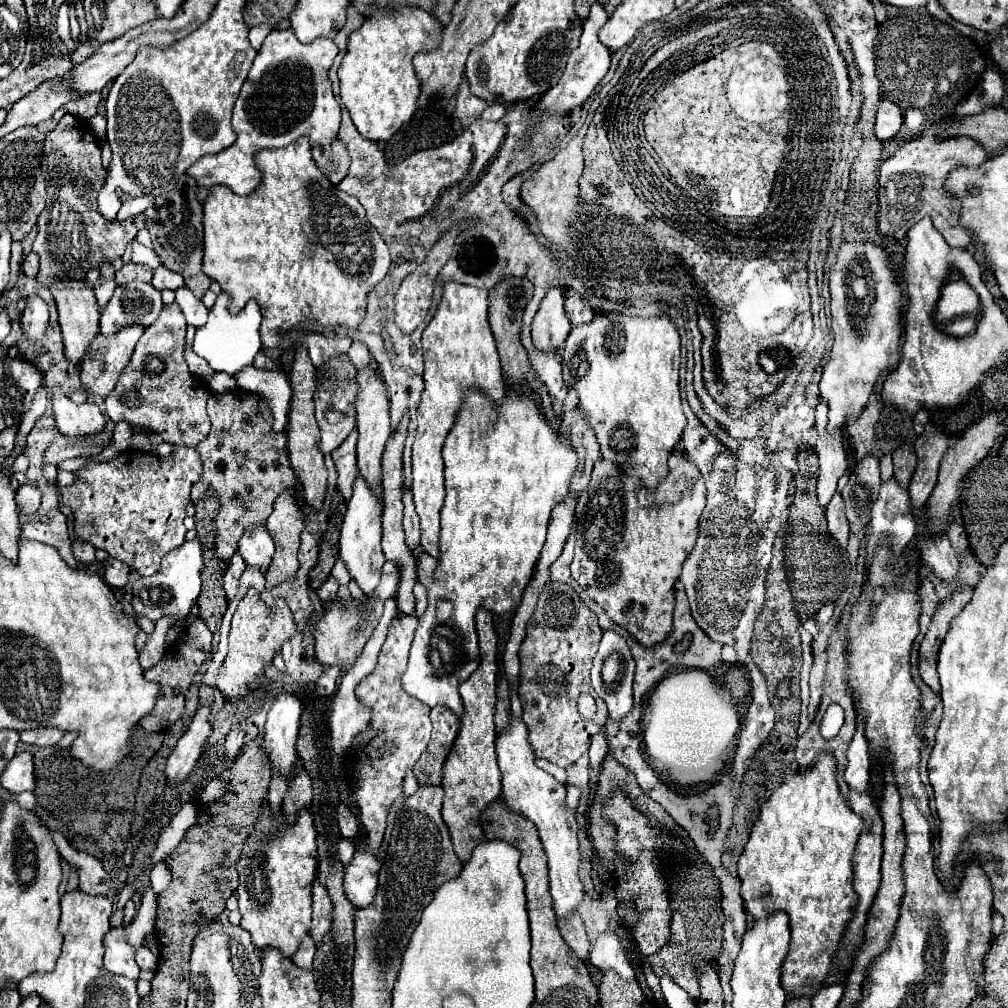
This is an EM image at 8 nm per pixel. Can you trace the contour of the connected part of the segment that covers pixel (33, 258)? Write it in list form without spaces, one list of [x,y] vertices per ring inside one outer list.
[[[30,252],[30,254],[26,256],[26,260],[24,260],[24,264],[22,264],[22,272],[24,272],[26,276],[36,276],[36,274],[38,274],[38,256],[36,256],[36,252]]]

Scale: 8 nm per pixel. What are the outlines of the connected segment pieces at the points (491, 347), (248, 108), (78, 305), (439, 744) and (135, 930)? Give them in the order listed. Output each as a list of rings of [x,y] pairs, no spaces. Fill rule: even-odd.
[[[456,280],[444,282],[442,290],[436,314],[422,332],[424,392],[418,406],[418,430],[412,446],[412,494],[416,514],[420,516],[420,546],[434,558],[440,554],[440,508],[444,502],[444,462],[440,452],[462,404],[462,396],[470,386],[484,390],[484,394],[496,402],[504,396],[502,366],[488,324],[488,292]]]
[[[292,28],[270,32],[256,54],[250,74],[234,104],[232,124],[238,134],[236,142],[214,156],[200,158],[196,164],[192,164],[186,170],[186,174],[192,176],[198,186],[210,188],[216,184],[224,184],[232,188],[236,194],[246,196],[260,182],[260,172],[254,164],[254,154],[258,150],[280,148],[280,146],[286,146],[288,142],[294,142],[300,136],[308,136],[312,146],[324,146],[332,142],[340,128],[340,106],[334,100],[330,80],[328,80],[328,70],[336,54],[338,54],[338,48],[328,38],[302,44],[294,36]],[[288,74],[300,74],[300,84],[296,88],[286,88]],[[260,94],[268,94],[268,96],[260,96]],[[266,106],[276,106],[274,110],[278,112],[272,112],[272,114],[264,112]]]
[[[54,280],[48,288],[56,300],[58,314],[60,314],[60,328],[64,336],[64,352],[68,360],[78,364],[84,358],[84,352],[88,350],[90,340],[98,332],[98,320],[100,320],[100,308],[94,298],[94,290],[88,286],[88,282],[82,280]]]
[[[434,706],[430,712],[432,718],[432,738],[420,760],[414,764],[414,774],[420,784],[440,784],[442,764],[450,752],[450,746],[458,734],[460,720],[446,706]]]
[[[148,888],[142,894],[142,904],[138,916],[126,928],[112,928],[104,938],[106,954],[104,954],[104,968],[116,976],[124,976],[132,982],[138,982],[140,968],[134,962],[136,948],[142,946],[146,934],[154,930],[156,920],[156,894]]]

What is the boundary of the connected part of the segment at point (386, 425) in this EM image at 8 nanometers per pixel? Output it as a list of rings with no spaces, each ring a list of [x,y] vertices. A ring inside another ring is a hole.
[[[370,364],[362,370],[358,370],[356,376],[358,384],[358,396],[356,396],[356,428],[360,432],[358,438],[358,468],[362,476],[368,476],[368,484],[372,484],[372,490],[380,498],[380,460],[386,446],[386,440],[392,434],[390,428],[390,400],[388,400],[388,388],[380,374],[380,368],[376,364]]]

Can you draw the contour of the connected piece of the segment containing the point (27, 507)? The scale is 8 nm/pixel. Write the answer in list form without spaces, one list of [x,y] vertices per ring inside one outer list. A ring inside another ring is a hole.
[[[22,486],[16,492],[16,504],[24,514],[34,514],[40,506],[40,490],[32,486]]]

